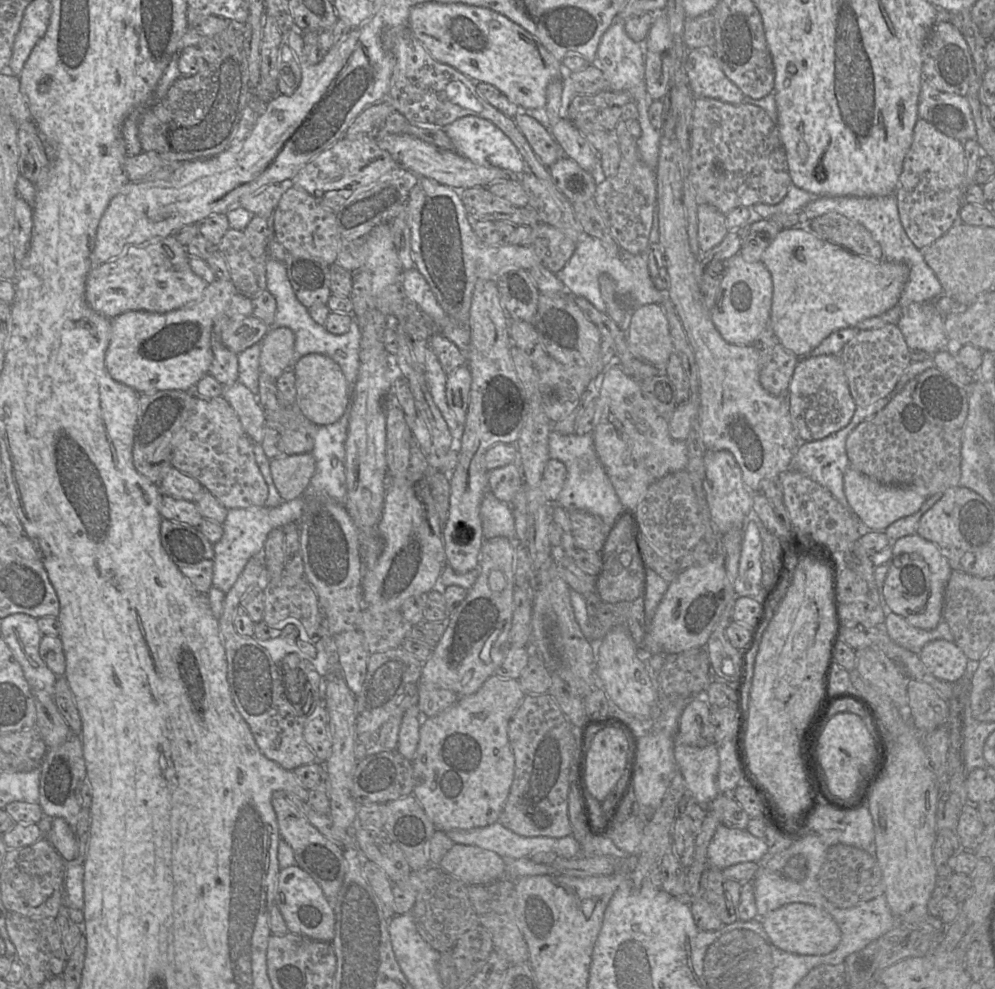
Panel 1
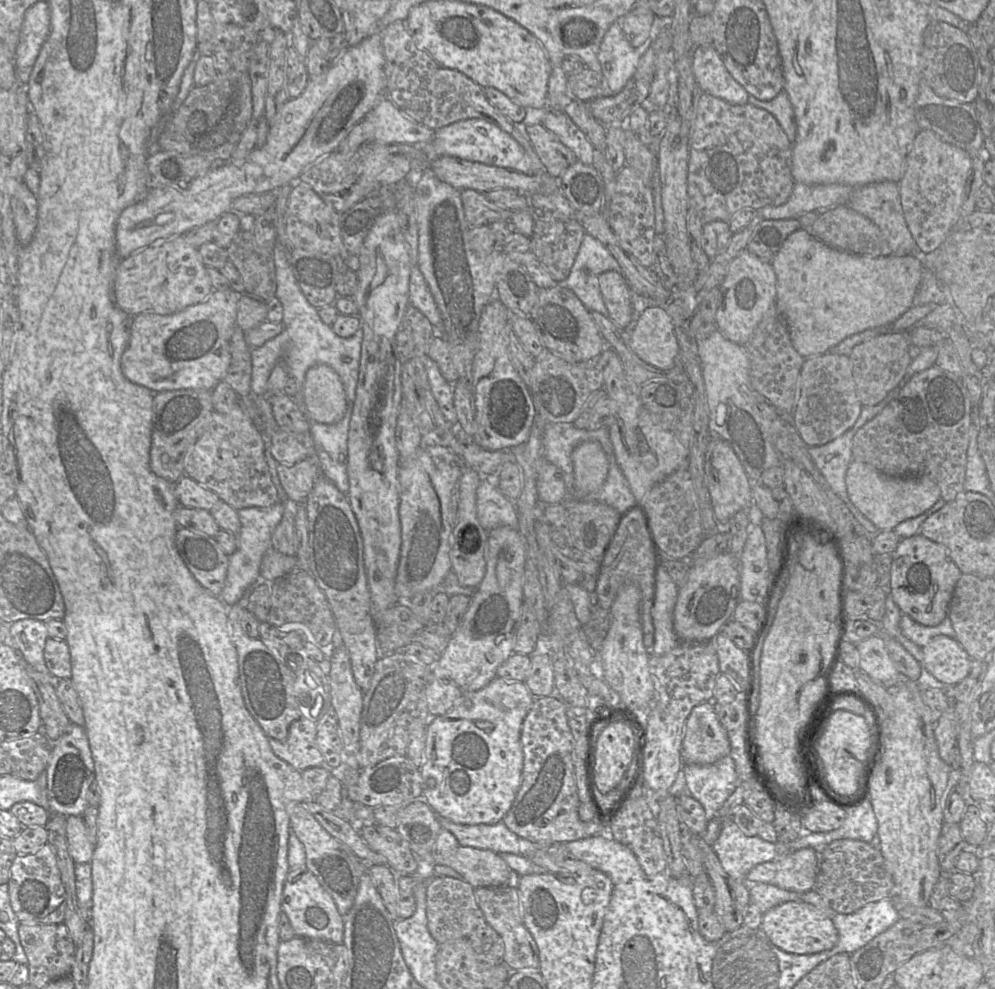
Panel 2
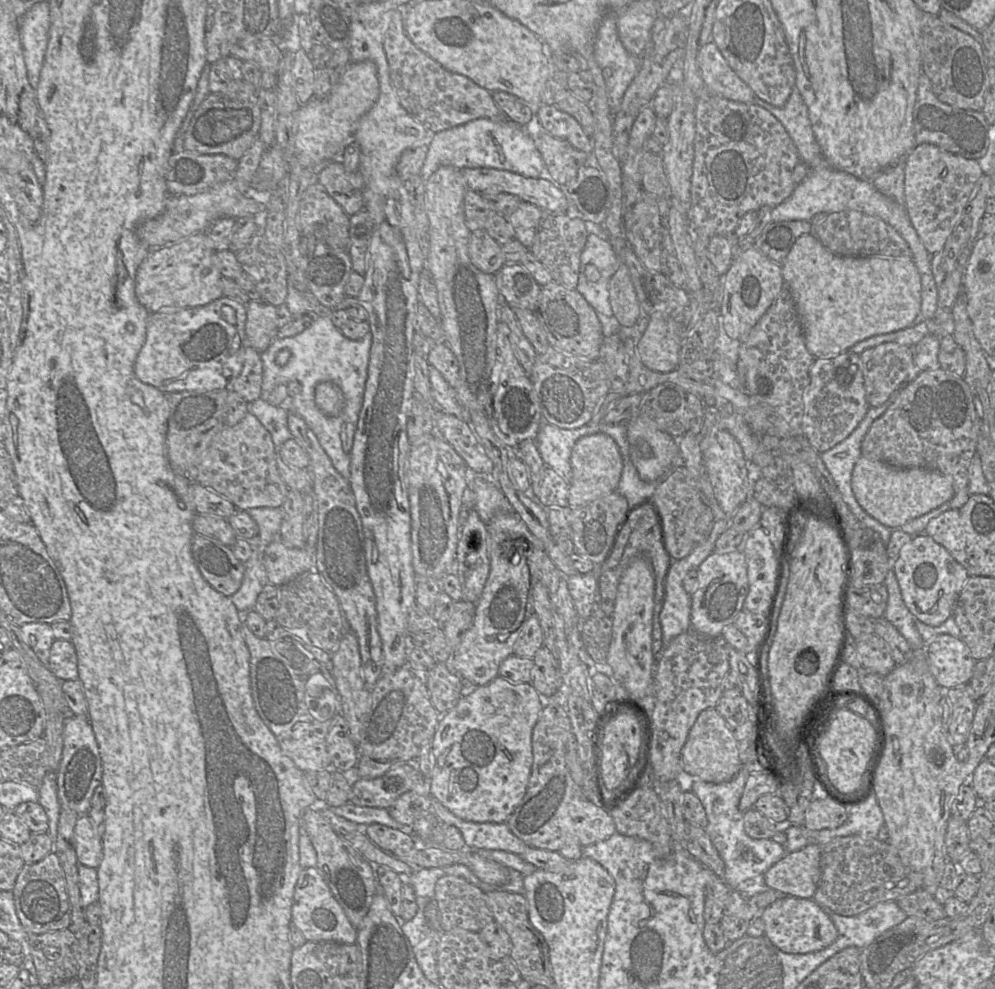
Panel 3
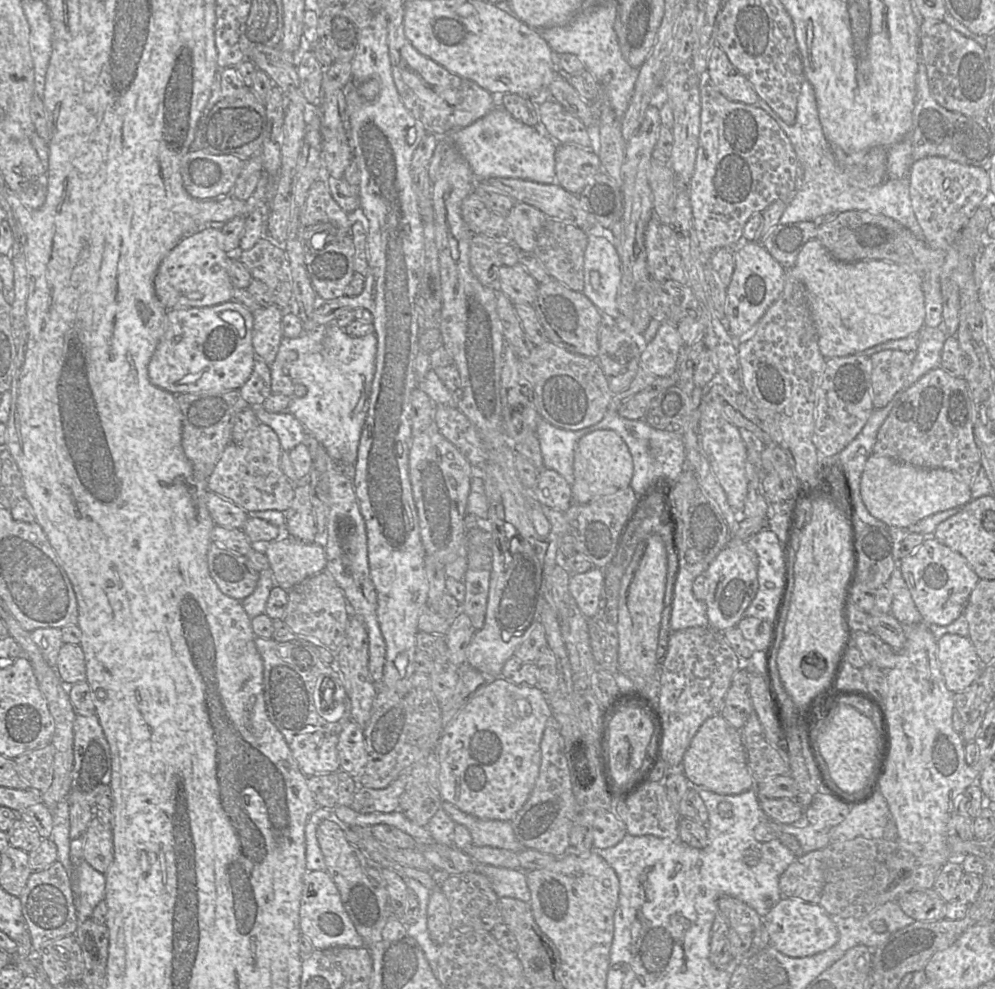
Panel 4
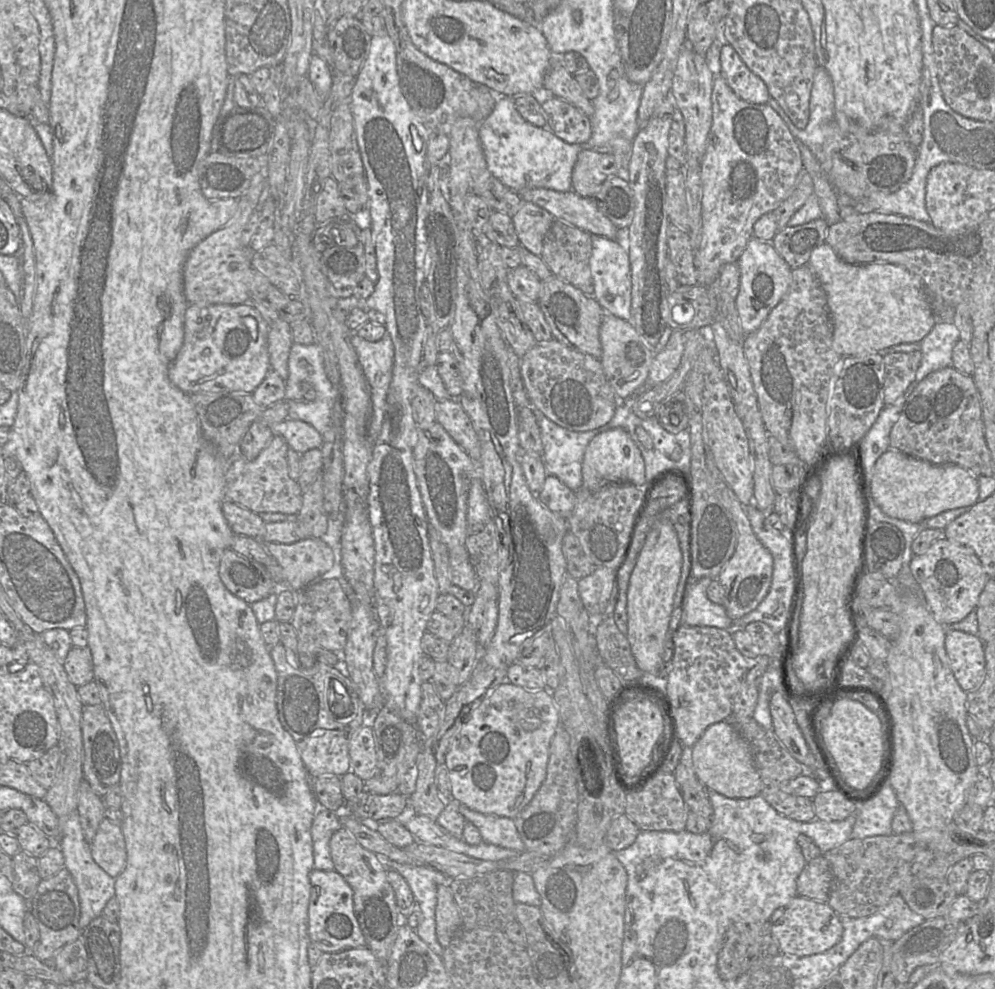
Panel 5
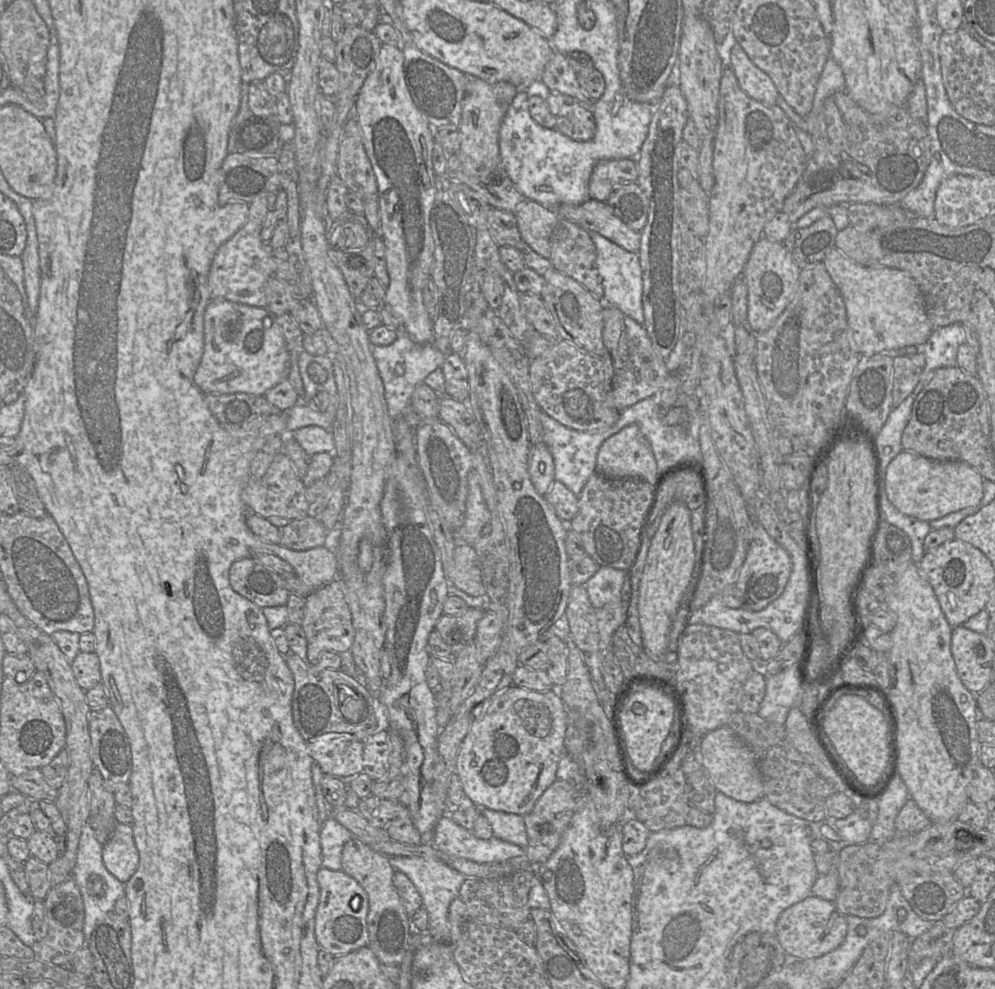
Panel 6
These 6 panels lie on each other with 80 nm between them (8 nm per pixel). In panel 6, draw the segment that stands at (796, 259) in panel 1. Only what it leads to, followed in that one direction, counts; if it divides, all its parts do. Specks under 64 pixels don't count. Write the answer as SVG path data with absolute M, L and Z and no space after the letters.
M832 249L822 262L838 288L846 308L848 339L861 355L922 346L934 328L927 316L922 292L909 272L885 266L864 266Z

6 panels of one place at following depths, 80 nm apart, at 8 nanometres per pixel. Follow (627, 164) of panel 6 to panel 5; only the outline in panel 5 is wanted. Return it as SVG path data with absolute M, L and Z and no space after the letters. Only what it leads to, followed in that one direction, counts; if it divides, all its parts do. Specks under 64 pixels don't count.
M583 149L578 153L572 171L572 191L592 198L604 181L618 173L618 164L611 153Z

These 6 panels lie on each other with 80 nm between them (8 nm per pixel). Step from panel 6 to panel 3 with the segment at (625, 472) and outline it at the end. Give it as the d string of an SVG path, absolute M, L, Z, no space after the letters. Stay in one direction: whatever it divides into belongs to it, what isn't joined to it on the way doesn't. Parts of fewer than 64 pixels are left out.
M597 433L580 438L571 455L572 479L568 493L568 506L581 507L603 496L616 492L624 462L615 440L607 434Z

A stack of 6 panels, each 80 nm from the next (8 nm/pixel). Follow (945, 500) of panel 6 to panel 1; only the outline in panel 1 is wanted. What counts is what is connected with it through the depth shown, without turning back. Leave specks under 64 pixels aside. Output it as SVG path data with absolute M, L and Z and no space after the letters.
M851 467L844 473L843 487L853 512L866 527L875 532L884 532L896 520L916 513L927 499L911 488L881 484Z

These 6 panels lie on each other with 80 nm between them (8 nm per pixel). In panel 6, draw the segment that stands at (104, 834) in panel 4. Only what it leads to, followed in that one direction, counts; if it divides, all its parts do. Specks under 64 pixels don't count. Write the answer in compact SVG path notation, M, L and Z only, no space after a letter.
M129 824L115 825L111 837L103 845L102 859L106 869L120 882L127 883L139 865L133 827Z

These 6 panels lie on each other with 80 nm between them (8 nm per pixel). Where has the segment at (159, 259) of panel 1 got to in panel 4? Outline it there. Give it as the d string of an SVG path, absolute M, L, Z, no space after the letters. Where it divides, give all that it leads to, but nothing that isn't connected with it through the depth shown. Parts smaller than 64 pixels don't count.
M220 227L207 228L178 242L161 261L154 277L154 289L169 309L213 306L232 300L234 286L228 275L228 259L239 259L245 250L225 251Z

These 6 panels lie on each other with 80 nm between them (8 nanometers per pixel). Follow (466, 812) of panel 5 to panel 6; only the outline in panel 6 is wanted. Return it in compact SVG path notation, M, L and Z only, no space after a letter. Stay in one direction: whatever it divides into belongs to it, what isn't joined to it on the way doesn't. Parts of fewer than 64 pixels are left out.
M488 808L479 810L491 825L494 837L523 848L527 847L528 836L524 816Z

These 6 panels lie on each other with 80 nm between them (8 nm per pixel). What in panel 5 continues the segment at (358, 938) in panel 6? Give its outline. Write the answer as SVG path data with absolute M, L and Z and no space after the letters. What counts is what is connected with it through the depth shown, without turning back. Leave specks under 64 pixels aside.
M313 869L309 873L309 882L310 897L307 918L309 944L327 953L365 947L365 938L353 911L353 891L345 879L335 870Z

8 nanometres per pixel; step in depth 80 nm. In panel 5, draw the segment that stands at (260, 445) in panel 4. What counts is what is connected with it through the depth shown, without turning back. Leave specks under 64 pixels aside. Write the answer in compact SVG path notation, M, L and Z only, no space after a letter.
M274 435L270 444L254 460L246 460L241 455L233 458L225 474L225 501L256 514L282 513L296 516L302 507L304 491L297 480L289 476L288 448L282 437Z

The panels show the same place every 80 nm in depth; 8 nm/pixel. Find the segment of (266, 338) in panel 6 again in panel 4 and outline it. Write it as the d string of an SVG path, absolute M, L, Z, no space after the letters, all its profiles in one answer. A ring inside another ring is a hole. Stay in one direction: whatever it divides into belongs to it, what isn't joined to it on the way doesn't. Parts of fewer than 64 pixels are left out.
M236 301L205 307L169 309L165 316L163 334L148 364L149 380L156 387L172 394L239 390L250 377L256 361L252 329L253 312ZM227 310L238 312L244 319L247 329L245 337L240 337L234 326L221 319L221 313Z

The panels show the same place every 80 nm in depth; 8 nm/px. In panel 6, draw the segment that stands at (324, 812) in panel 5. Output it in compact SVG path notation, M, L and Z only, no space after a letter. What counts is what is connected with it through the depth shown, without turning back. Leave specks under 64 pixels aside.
M332 816L320 827L322 867L342 870L341 855L346 842L354 835L338 823Z

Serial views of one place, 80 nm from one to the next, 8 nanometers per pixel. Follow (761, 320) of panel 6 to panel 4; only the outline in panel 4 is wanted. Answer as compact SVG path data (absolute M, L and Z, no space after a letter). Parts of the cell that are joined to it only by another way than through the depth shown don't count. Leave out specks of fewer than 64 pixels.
M742 238L731 249L734 251L735 270L727 287L726 316L722 322L739 345L752 338L761 318L781 295L787 270L771 256L761 242Z

